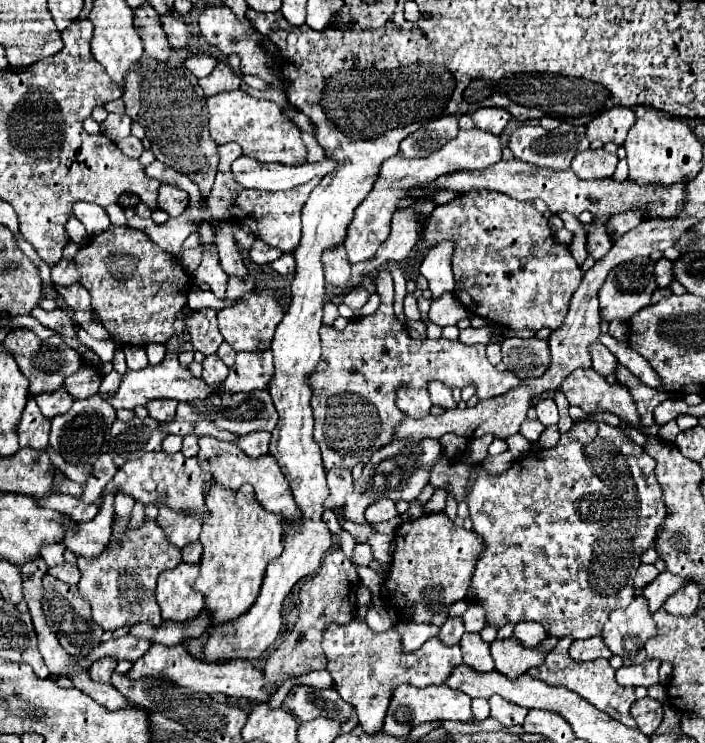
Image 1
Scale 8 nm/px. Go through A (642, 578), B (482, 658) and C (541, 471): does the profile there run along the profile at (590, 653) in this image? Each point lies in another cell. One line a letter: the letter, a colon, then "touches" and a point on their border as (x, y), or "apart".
A: apart
B: apart
C: touches (587, 638)

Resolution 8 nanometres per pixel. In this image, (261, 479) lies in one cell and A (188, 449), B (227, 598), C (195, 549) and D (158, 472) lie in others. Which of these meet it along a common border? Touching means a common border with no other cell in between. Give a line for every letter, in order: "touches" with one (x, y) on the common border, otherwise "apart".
A: touches (198, 446)
B: touches (255, 497)
C: apart
D: touches (203, 468)

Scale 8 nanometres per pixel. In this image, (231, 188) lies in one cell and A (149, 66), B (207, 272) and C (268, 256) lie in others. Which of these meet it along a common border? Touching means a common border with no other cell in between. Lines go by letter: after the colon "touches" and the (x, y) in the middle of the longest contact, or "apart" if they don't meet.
A: touches (215, 173)
B: apart
C: touches (270, 245)

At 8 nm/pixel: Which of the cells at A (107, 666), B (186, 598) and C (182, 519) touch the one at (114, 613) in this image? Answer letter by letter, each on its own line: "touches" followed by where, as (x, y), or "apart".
A: apart
B: touches (155, 589)
C: touches (167, 536)

